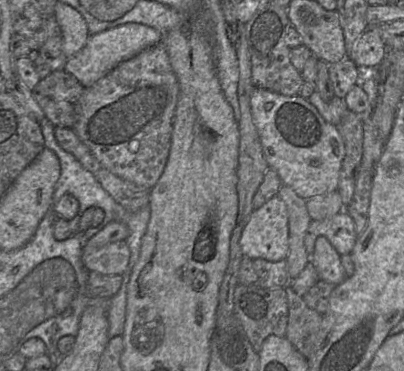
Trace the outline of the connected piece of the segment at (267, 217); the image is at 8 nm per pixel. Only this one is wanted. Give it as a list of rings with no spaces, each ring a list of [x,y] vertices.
[[[274,196],[260,208],[254,209],[244,226],[239,245],[243,256],[270,262],[285,260],[288,254],[288,214],[285,203]]]

